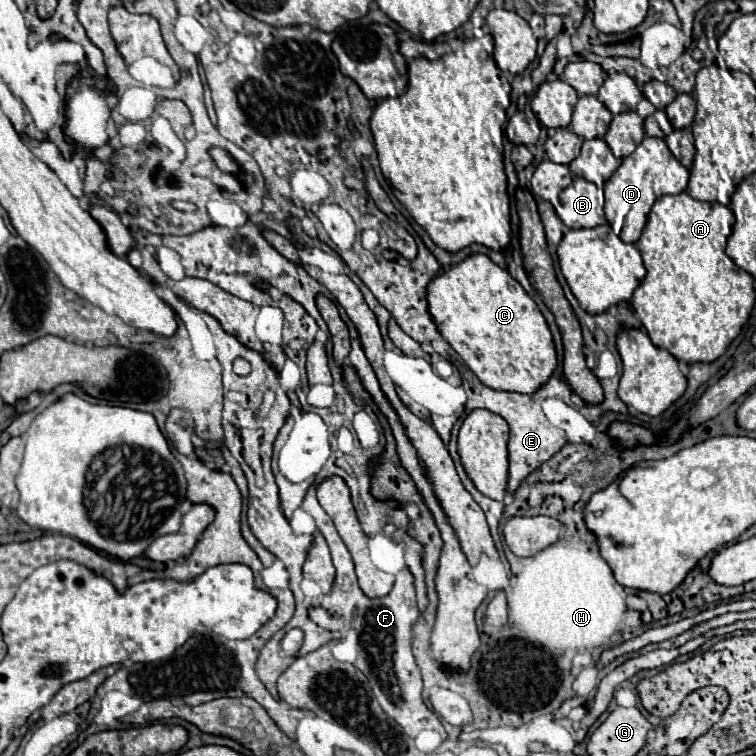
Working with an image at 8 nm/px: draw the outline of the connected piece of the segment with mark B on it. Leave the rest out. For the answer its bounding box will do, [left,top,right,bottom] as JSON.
[555,177,607,229]

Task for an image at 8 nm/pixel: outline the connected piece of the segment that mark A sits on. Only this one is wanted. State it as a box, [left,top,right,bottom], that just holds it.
[631,193,755,365]

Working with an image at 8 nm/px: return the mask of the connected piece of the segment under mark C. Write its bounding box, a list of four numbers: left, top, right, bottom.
[427,253,557,395]

